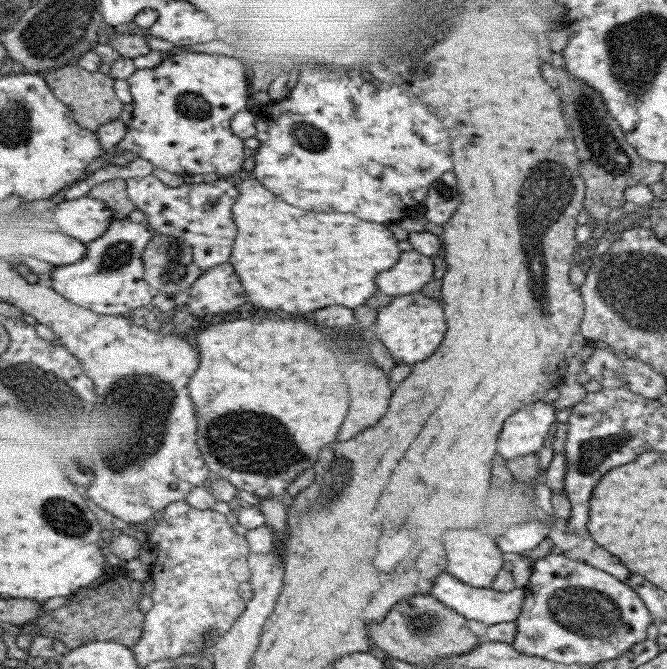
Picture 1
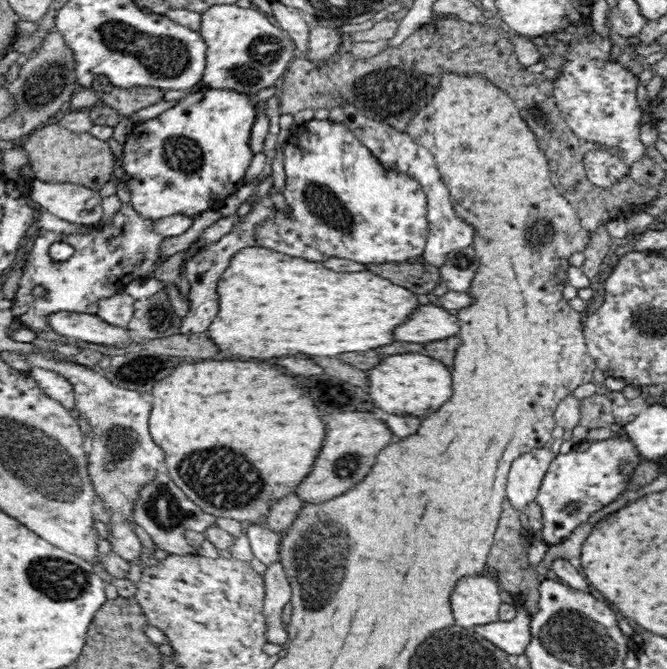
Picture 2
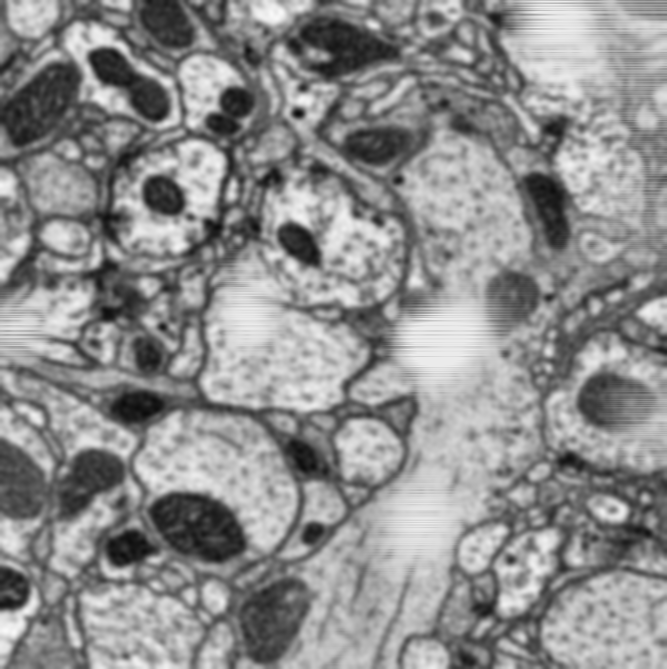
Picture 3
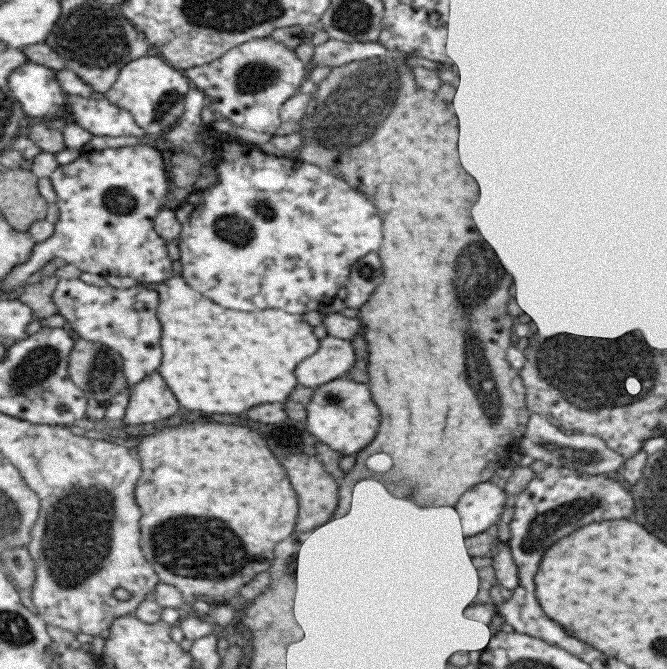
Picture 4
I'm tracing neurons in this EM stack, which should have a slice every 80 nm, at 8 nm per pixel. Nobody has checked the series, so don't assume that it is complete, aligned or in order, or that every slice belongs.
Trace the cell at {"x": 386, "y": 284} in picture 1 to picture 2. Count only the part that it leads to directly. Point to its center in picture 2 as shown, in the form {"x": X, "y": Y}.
{"x": 432, "y": 323}

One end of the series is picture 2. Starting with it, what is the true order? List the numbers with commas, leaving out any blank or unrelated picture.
2, 3, 1, 4

